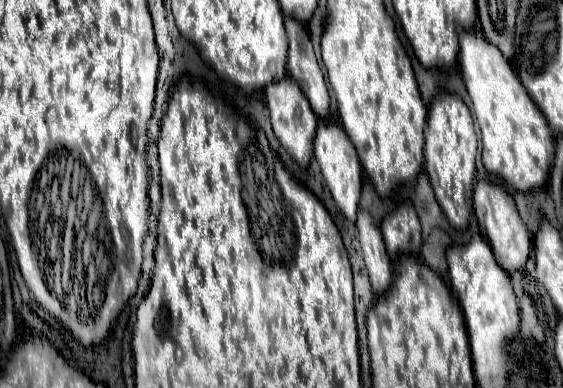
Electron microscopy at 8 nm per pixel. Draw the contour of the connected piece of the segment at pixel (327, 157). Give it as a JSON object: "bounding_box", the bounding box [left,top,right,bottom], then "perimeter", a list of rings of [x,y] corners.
{"bounding_box":[314,122,362,222],"perimeter":[[[334,122],[318,124],[318,132],[316,132],[316,140],[314,140],[314,156],[320,164],[322,176],[326,180],[326,186],[328,186],[334,202],[338,204],[338,208],[350,222],[356,222],[356,212],[358,212],[358,202],[360,202],[360,192],[362,192],[362,168],[360,168],[356,148],[348,140],[348,136],[340,124],[334,124]]]}

